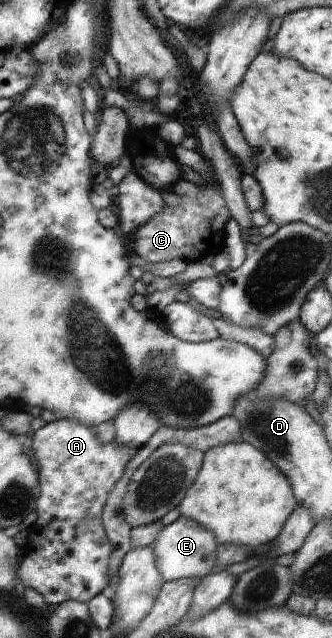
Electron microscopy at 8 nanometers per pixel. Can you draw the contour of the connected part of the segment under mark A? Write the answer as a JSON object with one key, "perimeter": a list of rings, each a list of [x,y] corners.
{"perimeter":[[[66,418],[47,422],[44,427],[34,431],[32,440],[35,461],[40,467],[40,496],[35,507],[39,519],[36,519],[36,524],[37,527],[55,527],[55,545],[33,545],[33,549],[24,555],[17,575],[24,587],[35,589],[52,608],[69,600],[86,603],[109,585],[108,572],[113,545],[105,533],[101,513],[107,505],[109,493],[115,489],[125,467],[137,455],[139,448],[119,445],[116,440],[103,444],[93,427]]]}

